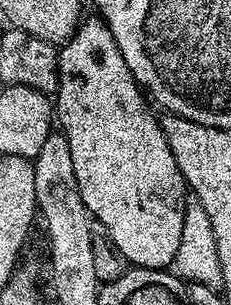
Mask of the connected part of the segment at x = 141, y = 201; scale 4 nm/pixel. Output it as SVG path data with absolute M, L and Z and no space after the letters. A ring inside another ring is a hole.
M93 18L80 23L76 37L61 44L58 53L60 81L56 96L56 123L71 149L76 185L79 186L84 205L110 236L127 264L166 269L173 264L176 249L180 249L188 188L184 177L178 174L176 157L172 157L172 149L162 132L159 116L154 116L155 108L132 77L120 49L114 46L108 25L101 18Z

